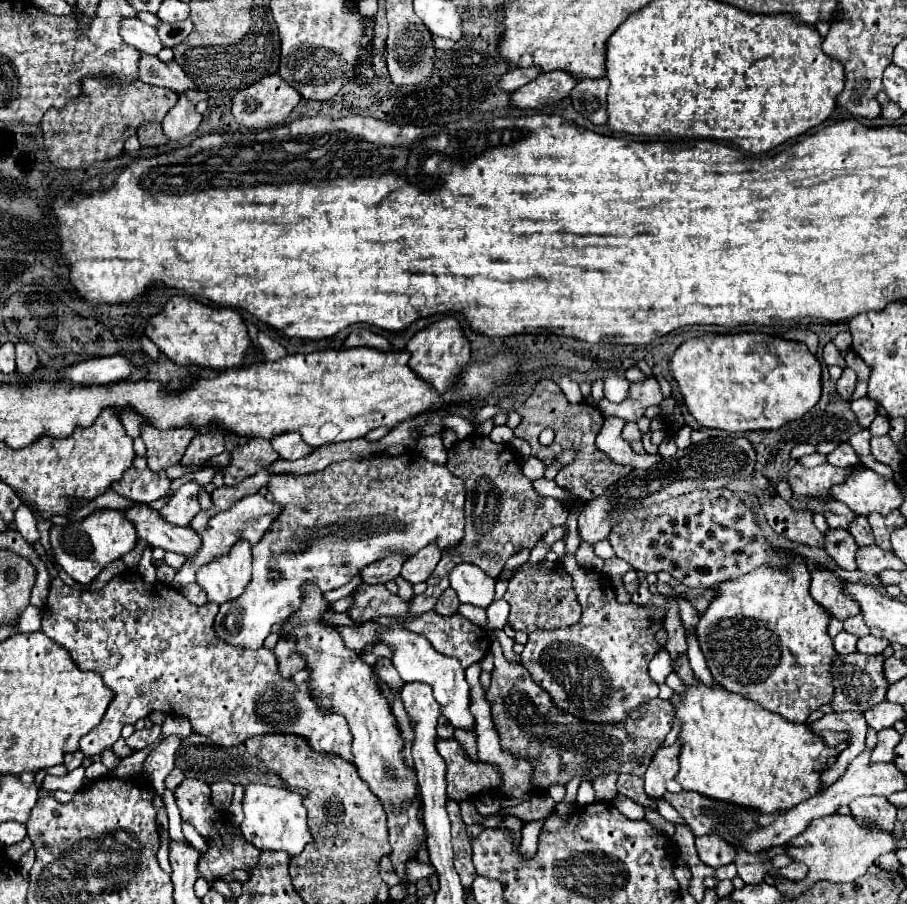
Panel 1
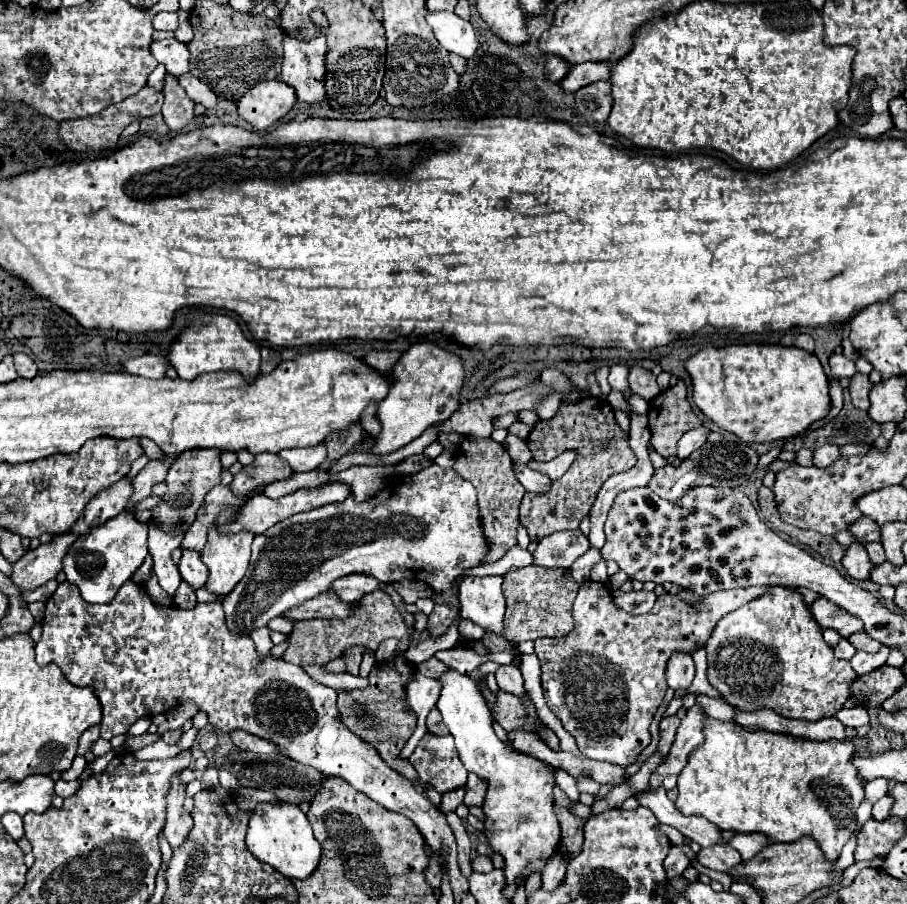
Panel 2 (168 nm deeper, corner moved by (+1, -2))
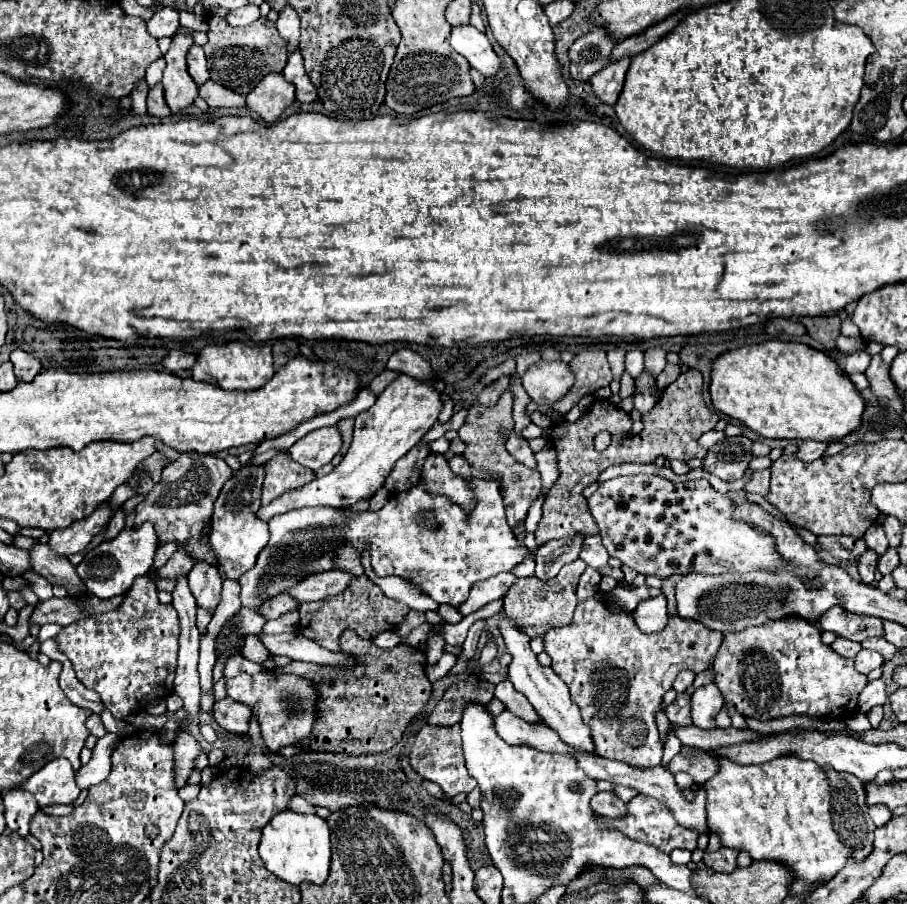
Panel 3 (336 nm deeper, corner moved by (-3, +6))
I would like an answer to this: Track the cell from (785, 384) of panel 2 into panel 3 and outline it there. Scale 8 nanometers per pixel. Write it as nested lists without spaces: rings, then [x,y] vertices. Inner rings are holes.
[[[768,340],[762,344],[742,346],[720,354],[720,358],[712,362],[710,398],[718,412],[736,422],[742,422],[762,438],[832,442],[856,430],[864,412],[864,400],[860,398],[858,390],[848,380],[848,376],[838,372],[836,362],[828,354],[814,350],[806,344],[782,340]]]

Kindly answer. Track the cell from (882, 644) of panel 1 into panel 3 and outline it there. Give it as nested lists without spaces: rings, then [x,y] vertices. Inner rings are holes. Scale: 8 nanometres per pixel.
[[[860,650],[854,658],[856,662],[856,670],[862,674],[868,674],[874,668],[880,668],[884,664],[884,658],[880,658],[880,654],[872,652],[872,650]]]

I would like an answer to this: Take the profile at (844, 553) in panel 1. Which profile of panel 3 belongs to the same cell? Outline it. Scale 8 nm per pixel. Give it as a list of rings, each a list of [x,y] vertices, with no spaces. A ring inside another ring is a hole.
[[[868,548],[868,550],[856,560],[856,568],[858,568],[864,584],[872,582],[872,580],[876,578],[876,568],[878,568],[878,556],[876,556],[876,552]]]

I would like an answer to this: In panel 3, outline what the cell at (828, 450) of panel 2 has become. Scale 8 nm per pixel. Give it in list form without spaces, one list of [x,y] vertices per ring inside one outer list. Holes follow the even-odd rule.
[[[806,440],[798,446],[798,452],[796,456],[802,460],[802,462],[812,462],[812,460],[818,460],[824,456],[828,444],[826,442],[816,442],[816,440]]]

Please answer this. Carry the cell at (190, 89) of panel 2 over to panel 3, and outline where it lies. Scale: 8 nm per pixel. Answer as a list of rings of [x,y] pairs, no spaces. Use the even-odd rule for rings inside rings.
[[[208,80],[204,82],[204,86],[198,86],[200,88],[200,96],[208,102],[208,106],[212,108],[232,108],[232,106],[244,106],[244,96]]]

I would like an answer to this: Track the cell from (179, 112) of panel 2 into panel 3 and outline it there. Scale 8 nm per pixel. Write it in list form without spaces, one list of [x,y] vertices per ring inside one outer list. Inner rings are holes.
[[[174,34],[170,50],[164,54],[166,70],[164,70],[164,96],[166,104],[174,114],[188,108],[198,96],[198,86],[186,70],[186,52],[192,46],[192,40],[182,34]]]

